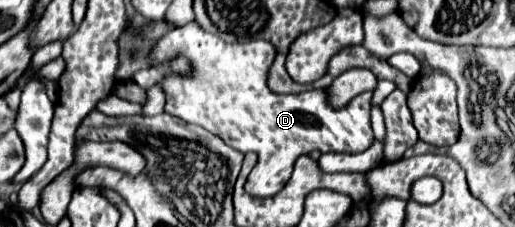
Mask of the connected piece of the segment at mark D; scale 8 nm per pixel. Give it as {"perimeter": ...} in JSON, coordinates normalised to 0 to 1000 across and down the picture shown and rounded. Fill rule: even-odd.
{"perimeter":[[[371,97],[367,115],[340,123],[313,167],[313,185],[305,194],[305,211],[297,229],[297,291],[313,282],[336,247],[348,247],[348,238],[363,247],[375,273],[375,326],[371,326],[371,344],[332,326],[328,344],[320,344],[313,361],[313,379],[324,405],[320,493],[351,520],[359,537],[394,555],[398,573],[421,590],[425,608],[437,608],[437,626],[464,670],[491,661],[499,678],[499,722],[487,749],[480,811],[476,811],[476,837],[487,863],[518,872],[518,863],[538,855],[561,793],[565,731],[573,722],[573,705],[584,678],[600,678],[604,661],[619,661],[627,678],[631,670],[689,678],[689,670],[709,670],[724,634],[724,573],[720,573],[720,537],[717,537],[724,405],[705,405],[705,414],[689,423],[674,458],[670,485],[647,485],[635,458],[627,396],[604,396],[604,405],[588,405],[588,414],[530,414],[518,388],[518,326],[534,264],[534,211],[530,211],[530,194],[522,194],[515,176],[491,176],[491,185],[476,185],[476,194],[441,194],[429,167],[390,132],[383,115],[383,97]]]}

